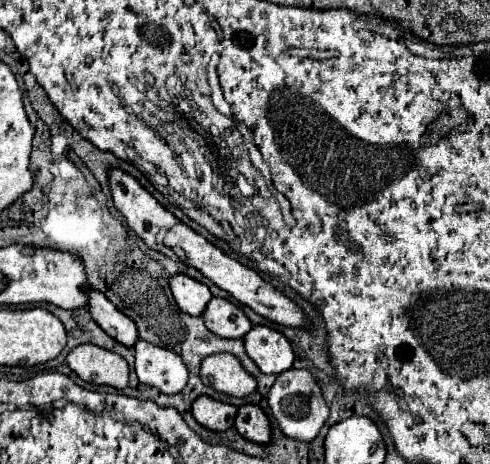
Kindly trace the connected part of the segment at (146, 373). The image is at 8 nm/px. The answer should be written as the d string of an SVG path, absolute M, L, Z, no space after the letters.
M139 340L135 350L135 372L139 382L159 388L163 394L177 394L189 380L183 358L167 348Z

